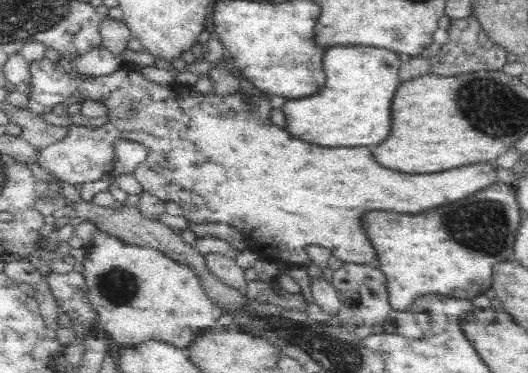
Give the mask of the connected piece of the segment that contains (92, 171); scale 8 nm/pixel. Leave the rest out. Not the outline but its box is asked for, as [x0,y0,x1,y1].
[28,58,496,267]

